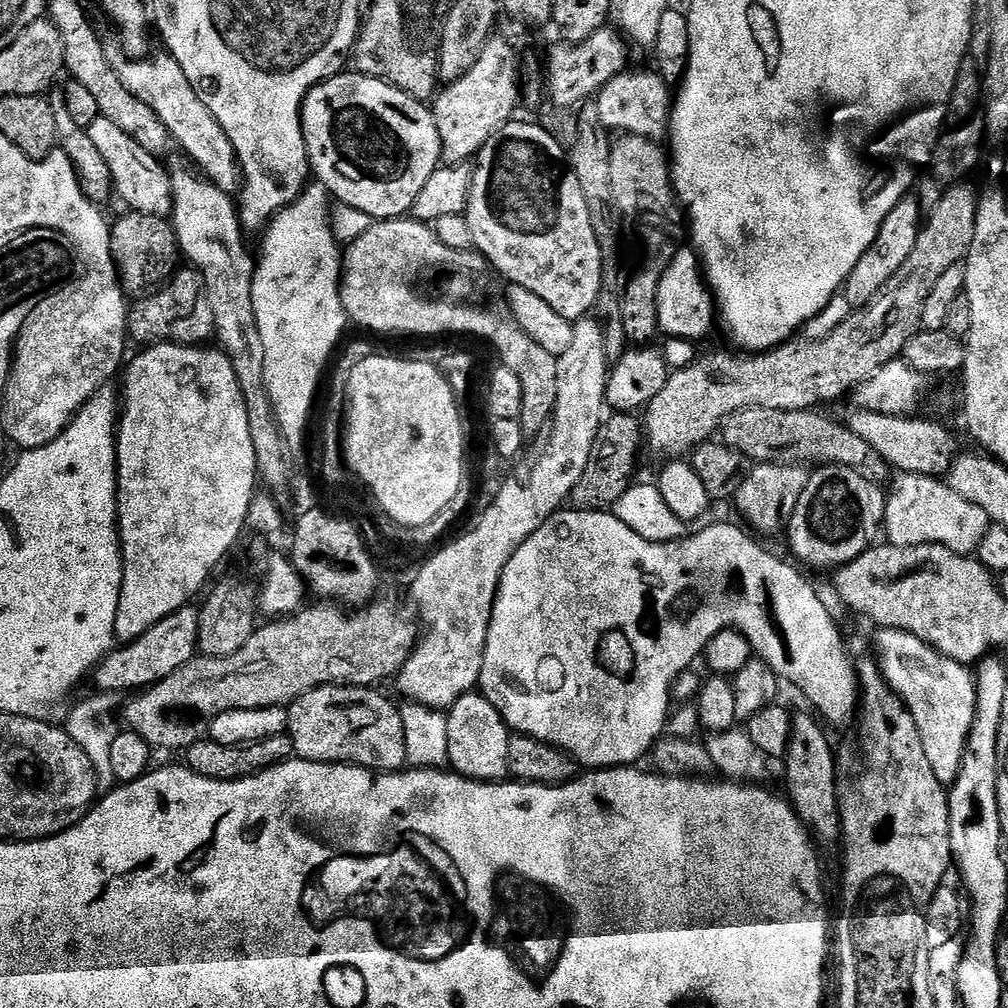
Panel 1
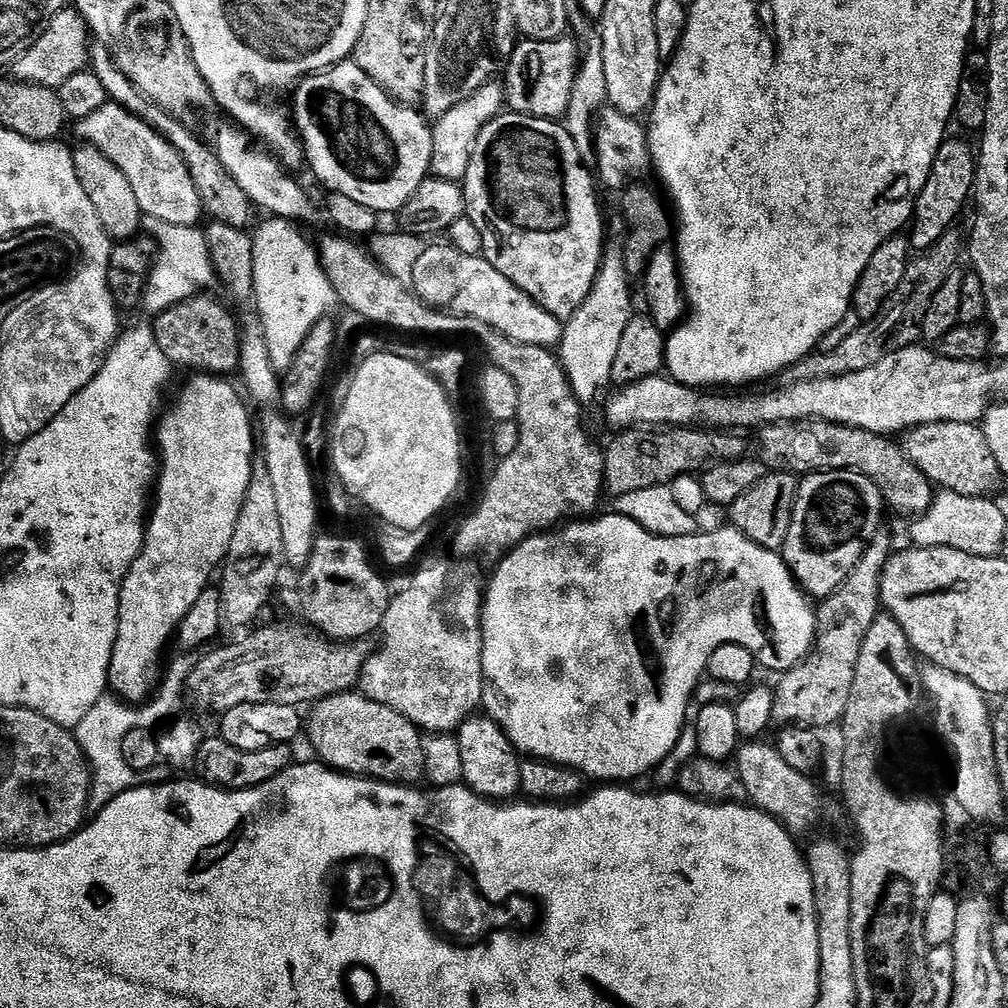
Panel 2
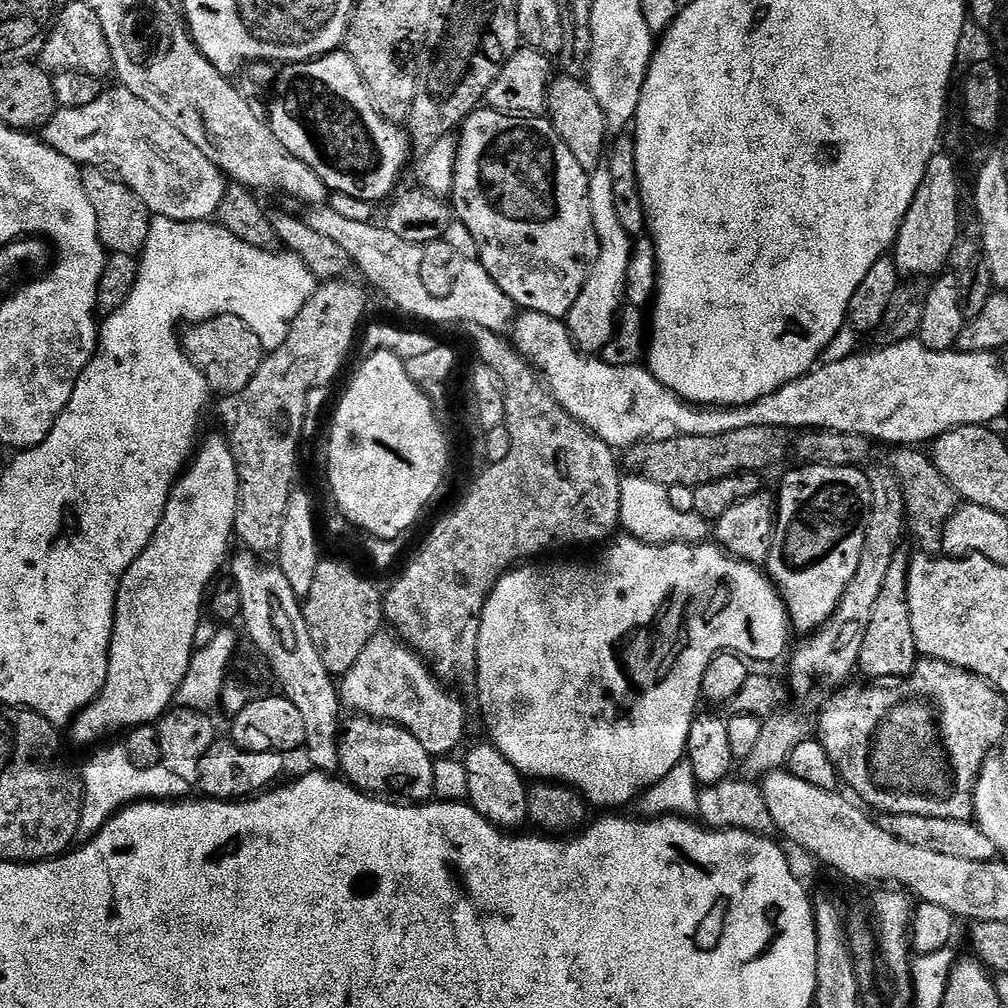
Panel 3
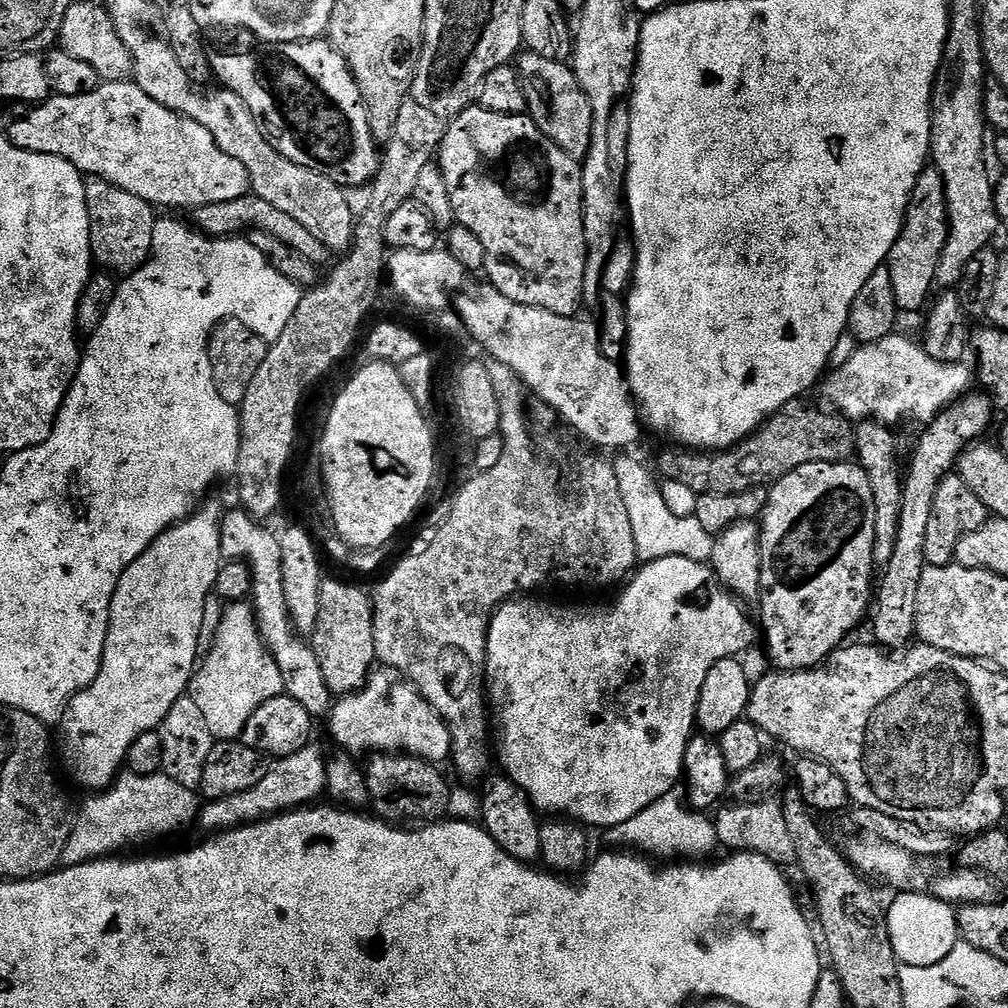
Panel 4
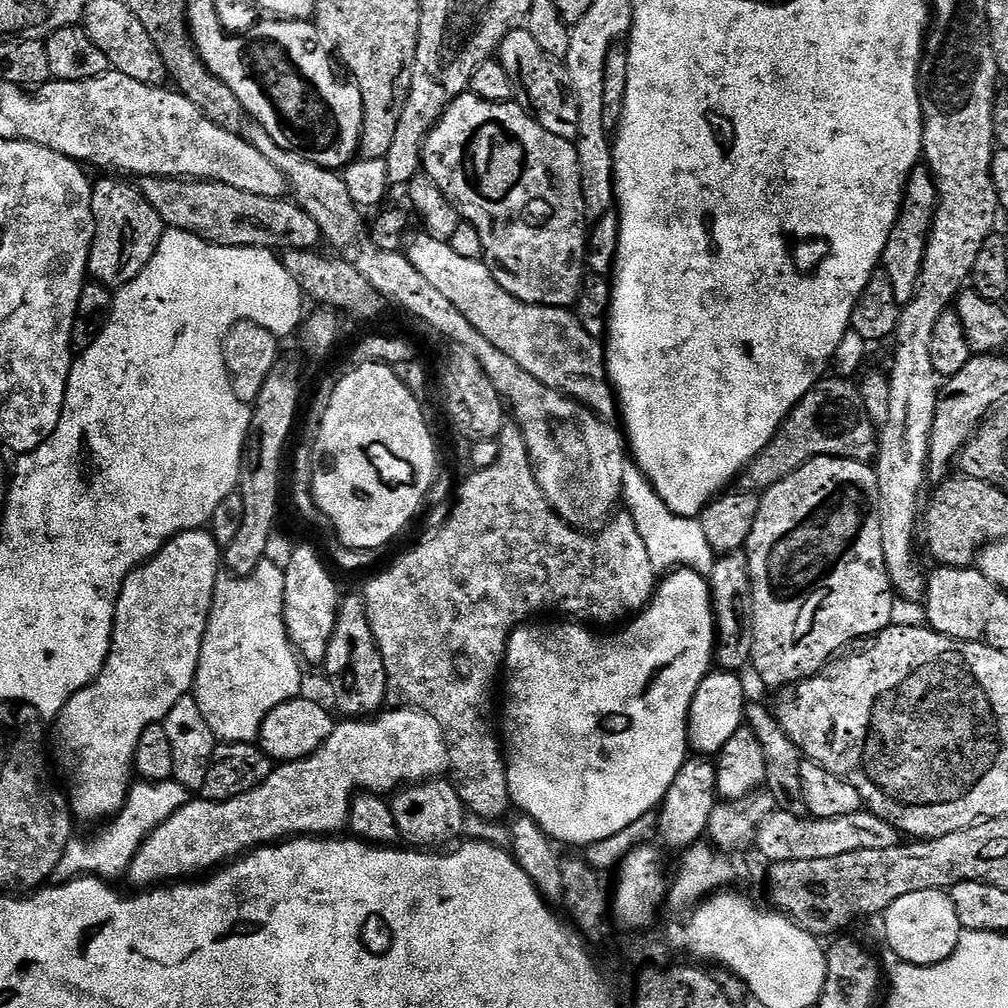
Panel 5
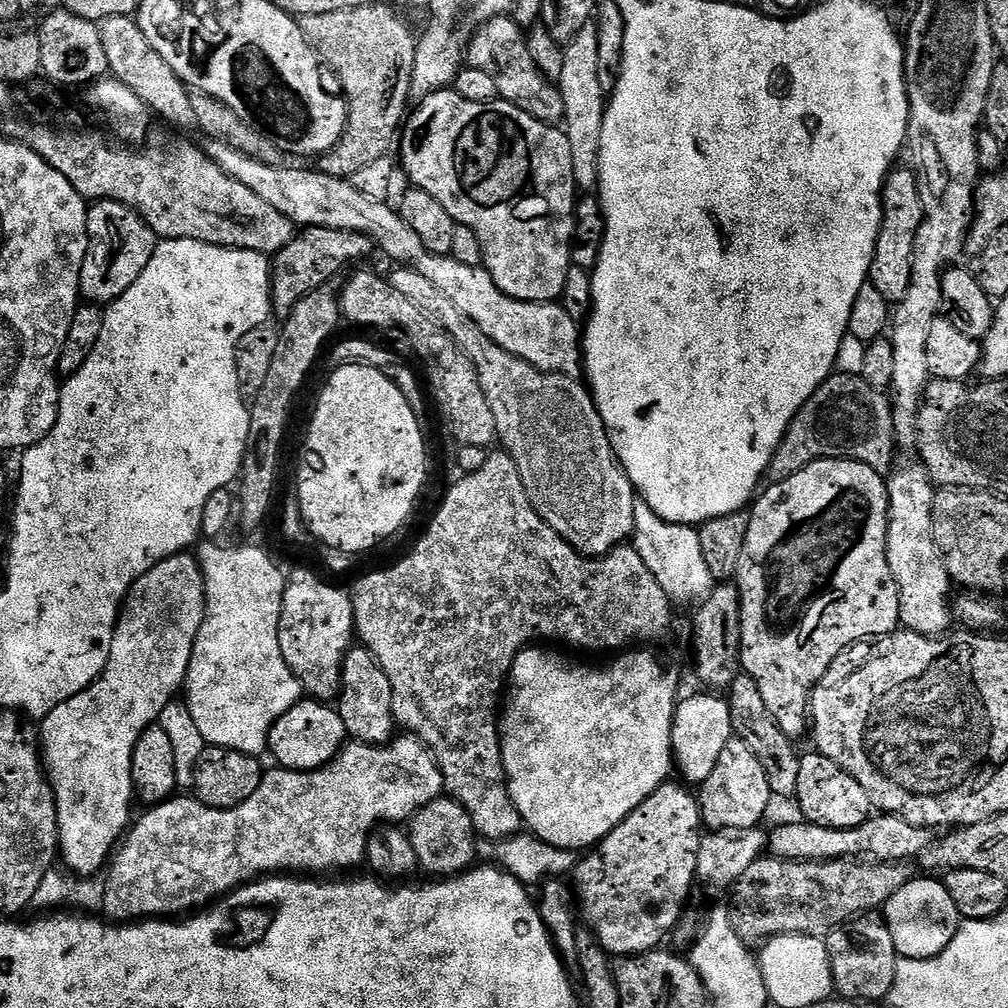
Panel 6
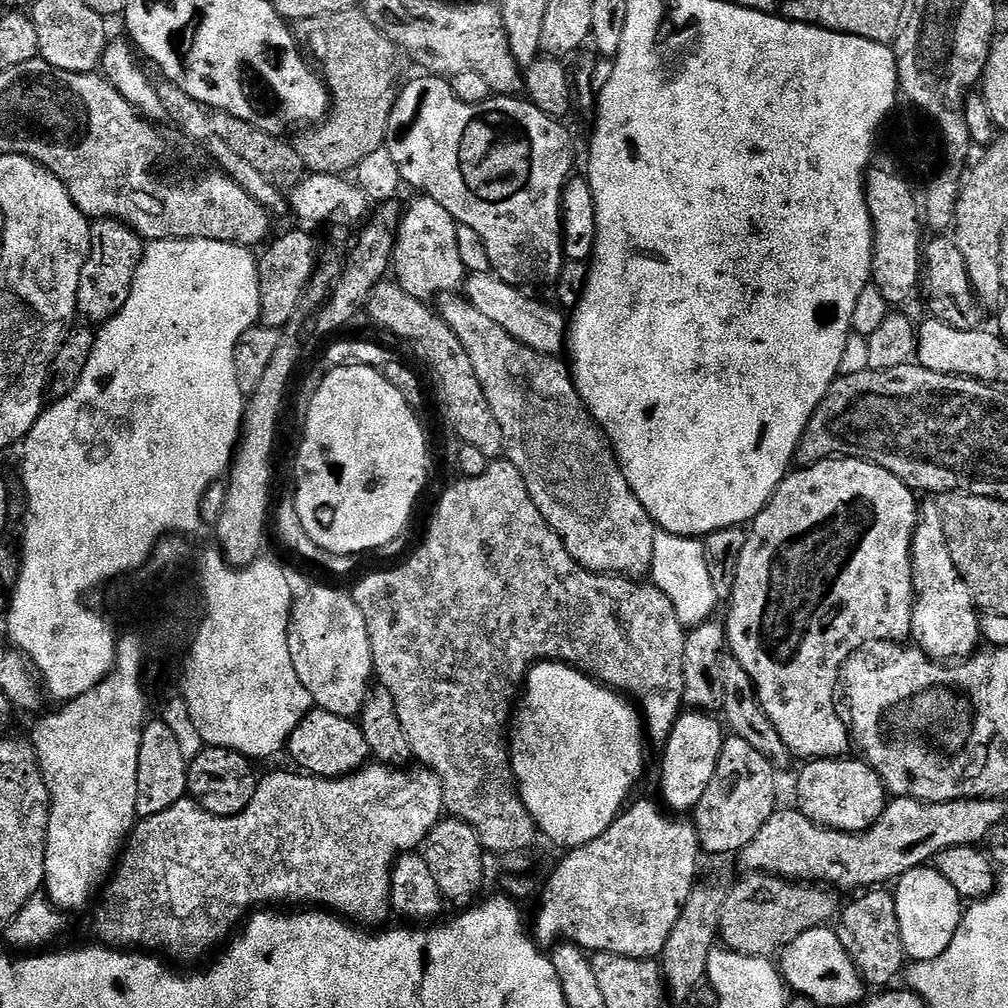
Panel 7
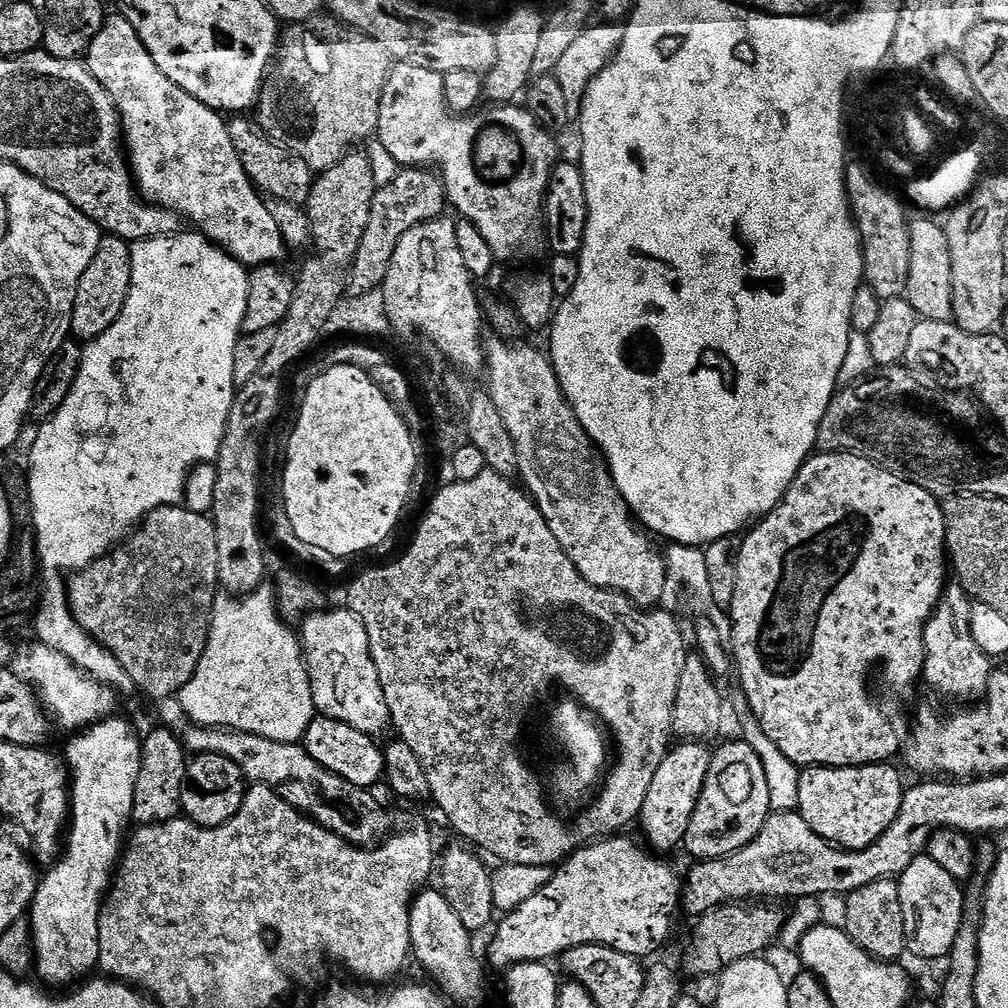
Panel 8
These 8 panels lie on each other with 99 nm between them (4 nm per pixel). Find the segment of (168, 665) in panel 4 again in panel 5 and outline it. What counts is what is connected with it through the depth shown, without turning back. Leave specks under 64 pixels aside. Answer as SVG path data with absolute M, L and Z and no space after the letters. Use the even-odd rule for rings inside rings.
M197 530L194 532L184 532L180 536L168 541L151 560L135 568L124 580L120 587L120 593L116 599L116 613L112 624L112 645L108 651L106 662L102 670L97 674L96 679L88 684L82 690L74 693L66 702L66 706L56 716L54 727L56 733L50 736L50 752L56 755L56 764L60 767L60 772L64 775L64 780L68 783L66 787L66 799L72 809L73 817L80 820L96 820L95 822L104 822L116 815L120 807L126 802L128 790L134 780L134 769L132 759L138 746L138 738L142 738L142 730L146 730L152 724L163 722L168 712L174 708L174 704L182 697L189 695L192 691L192 682L196 678L196 667L198 658L202 650L202 638L204 630L208 625L208 614L212 611L212 593L216 588L216 581L222 572L222 548L212 539L212 533L208 530Z

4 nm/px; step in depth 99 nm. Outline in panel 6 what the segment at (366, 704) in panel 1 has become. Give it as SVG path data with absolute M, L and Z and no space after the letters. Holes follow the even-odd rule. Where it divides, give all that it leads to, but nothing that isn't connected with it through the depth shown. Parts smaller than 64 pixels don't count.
M441 798L430 802L412 816L406 831L418 854L418 862L423 871L428 871L432 878L451 878L468 871L477 863L476 846L478 833L472 824L470 814L451 798Z

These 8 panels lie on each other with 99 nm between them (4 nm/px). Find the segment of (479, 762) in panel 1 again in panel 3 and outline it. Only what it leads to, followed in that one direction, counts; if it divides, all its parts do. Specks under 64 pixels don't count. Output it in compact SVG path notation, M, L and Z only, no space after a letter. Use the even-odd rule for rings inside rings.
M476 744L462 756L466 774L470 778L467 801L486 822L501 830L520 830L528 819L528 784L520 771L512 765L507 752L498 750L495 744Z

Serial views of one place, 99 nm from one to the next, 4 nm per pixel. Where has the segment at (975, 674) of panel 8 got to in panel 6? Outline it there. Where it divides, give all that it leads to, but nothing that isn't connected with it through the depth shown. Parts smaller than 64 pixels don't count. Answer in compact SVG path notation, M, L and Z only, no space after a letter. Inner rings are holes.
M912 458L898 468L887 477L886 483L888 561L900 591L900 623L907 631L923 636L939 636L947 633L954 624L954 608L950 600L948 604L948 595L954 589L954 581L948 575L946 562L934 542L936 488L919 459Z

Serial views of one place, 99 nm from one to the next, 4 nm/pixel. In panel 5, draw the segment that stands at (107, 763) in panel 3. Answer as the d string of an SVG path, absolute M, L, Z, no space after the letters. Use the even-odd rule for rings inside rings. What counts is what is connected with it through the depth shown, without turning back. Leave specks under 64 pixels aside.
M174 779L163 780L157 784L136 782L129 787L128 797L120 811L107 822L101 823L100 828L93 836L74 838L62 850L62 858L58 866L52 871L52 884L65 884L68 880L77 879L85 874L97 878L112 878L108 876L123 877L134 854L138 852L142 842L170 814L174 814L186 806L190 799L190 792Z

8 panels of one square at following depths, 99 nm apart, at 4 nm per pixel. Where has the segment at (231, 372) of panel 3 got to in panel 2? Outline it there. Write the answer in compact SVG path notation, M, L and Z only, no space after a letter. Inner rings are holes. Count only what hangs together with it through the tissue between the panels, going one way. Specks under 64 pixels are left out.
M197 294L186 298L155 317L154 331L158 350L162 350L162 354L166 354L168 361L177 369L192 368L188 370L228 378L233 375L231 372L235 373L240 367L240 332L238 324L236 328L235 318L214 297L208 295L212 294Z

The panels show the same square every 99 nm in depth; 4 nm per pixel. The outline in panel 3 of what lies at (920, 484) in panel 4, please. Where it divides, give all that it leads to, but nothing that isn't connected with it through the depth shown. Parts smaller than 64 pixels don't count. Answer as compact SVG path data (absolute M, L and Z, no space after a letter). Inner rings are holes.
M901 550L894 554L894 562L890 562L890 570L882 586L882 594L878 594L878 602L874 605L874 615L870 618L870 627L866 630L866 638L862 642L860 655L861 673L865 672L872 682L896 682L911 675L918 663L918 653L914 642L914 629L910 626L910 606L908 605L908 566L909 553Z

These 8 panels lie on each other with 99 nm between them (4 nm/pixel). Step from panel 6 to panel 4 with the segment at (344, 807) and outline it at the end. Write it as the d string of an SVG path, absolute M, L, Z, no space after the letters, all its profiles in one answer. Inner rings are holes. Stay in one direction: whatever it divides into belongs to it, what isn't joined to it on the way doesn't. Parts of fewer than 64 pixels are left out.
M376 670L368 677L363 688L357 692L351 692L349 696L341 696L333 703L330 715L326 723L336 739L337 749L348 754L356 752L368 752L367 754L407 754L416 756L419 760L427 760L428 763L439 765L440 760L447 761L452 755L452 739L450 730L440 715L437 714L422 698L422 694L416 687L401 678L391 670ZM315 746L298 750L289 756L279 757L269 767L266 778L258 782L250 790L242 794L234 794L230 798L209 800L201 807L198 824L212 830L227 830L238 828L241 824L251 824L282 812L290 812L294 808L311 805L321 795L325 795L328 782L326 780L326 756L323 756Z

